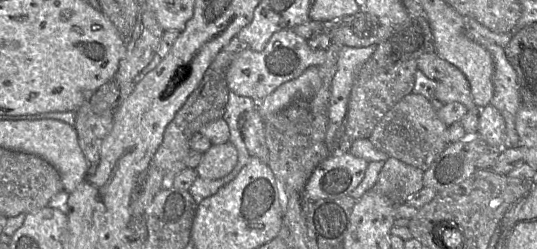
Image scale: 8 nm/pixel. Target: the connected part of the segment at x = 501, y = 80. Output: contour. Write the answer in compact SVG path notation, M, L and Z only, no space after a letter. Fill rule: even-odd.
M466 28L466 36L488 50L494 63L494 94L491 103L503 116L506 125L506 147L519 147L515 127L517 111L521 105L517 74L509 63L503 47L486 39L476 30Z

